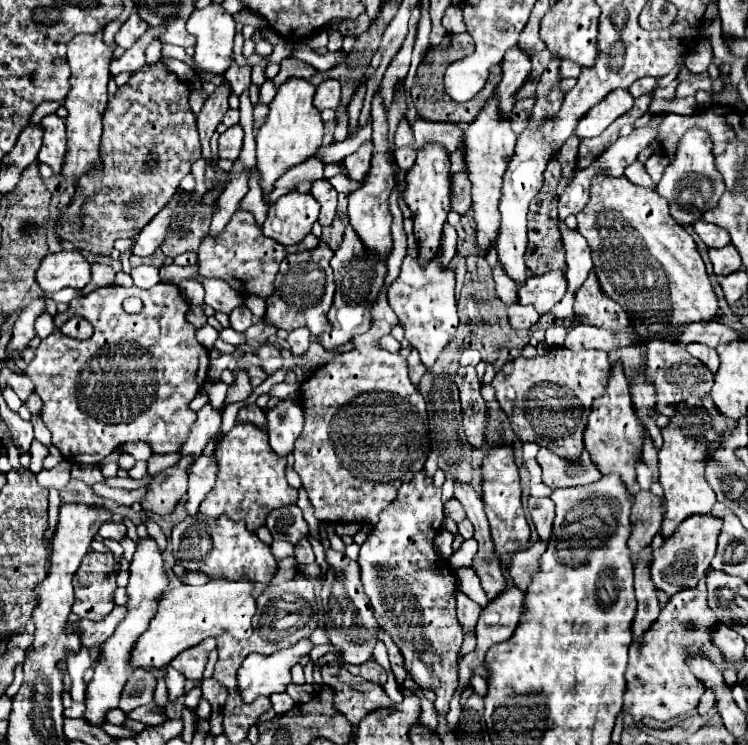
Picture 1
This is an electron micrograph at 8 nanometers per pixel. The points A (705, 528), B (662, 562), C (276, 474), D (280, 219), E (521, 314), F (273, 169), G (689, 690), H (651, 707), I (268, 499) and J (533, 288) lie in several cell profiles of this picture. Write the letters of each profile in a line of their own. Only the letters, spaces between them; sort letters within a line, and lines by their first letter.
A B
C I
D
E
F
G H
J

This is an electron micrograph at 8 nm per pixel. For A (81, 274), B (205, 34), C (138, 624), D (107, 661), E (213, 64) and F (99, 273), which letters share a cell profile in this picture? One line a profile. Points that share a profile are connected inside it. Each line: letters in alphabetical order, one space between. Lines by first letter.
A
B E
C D
F

